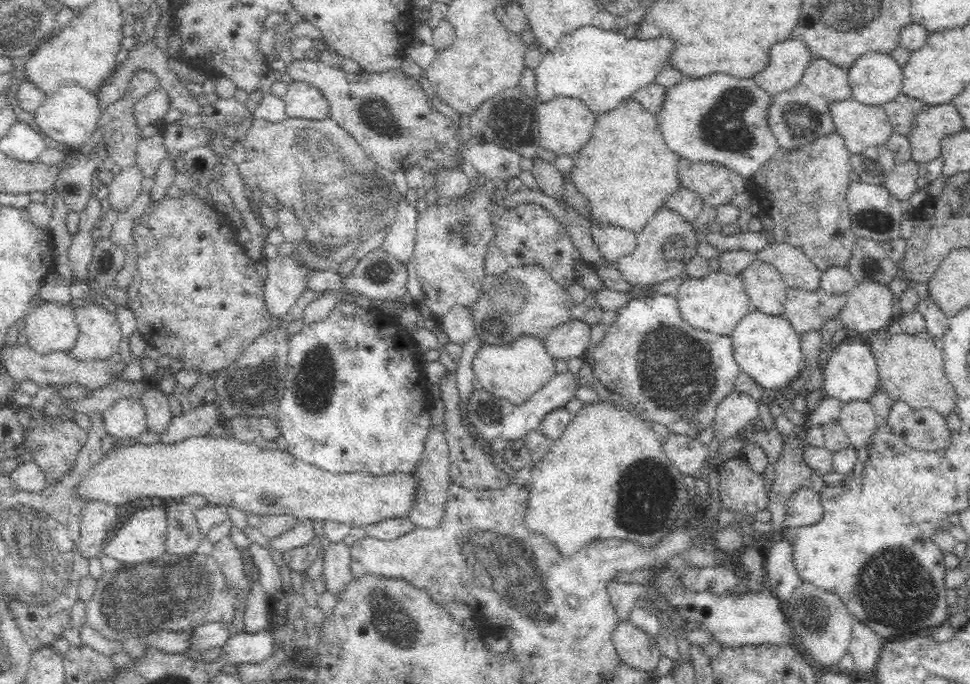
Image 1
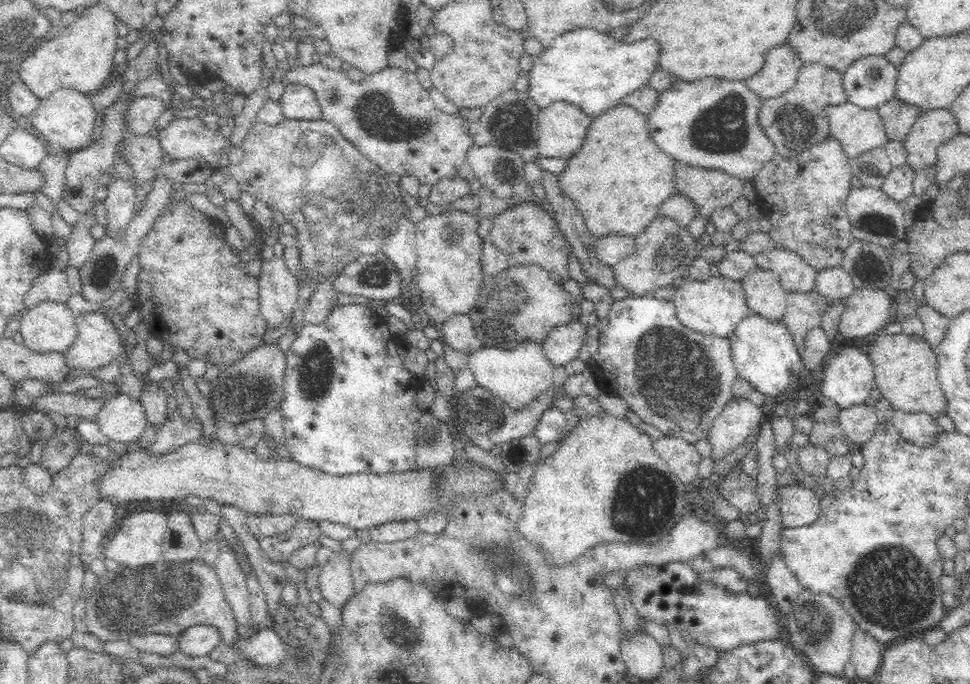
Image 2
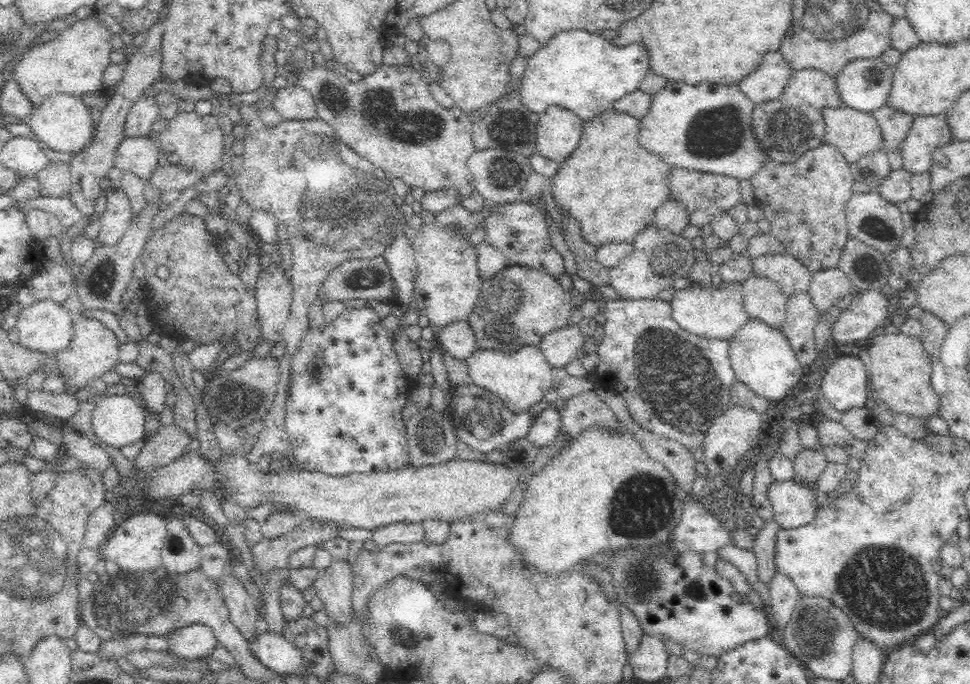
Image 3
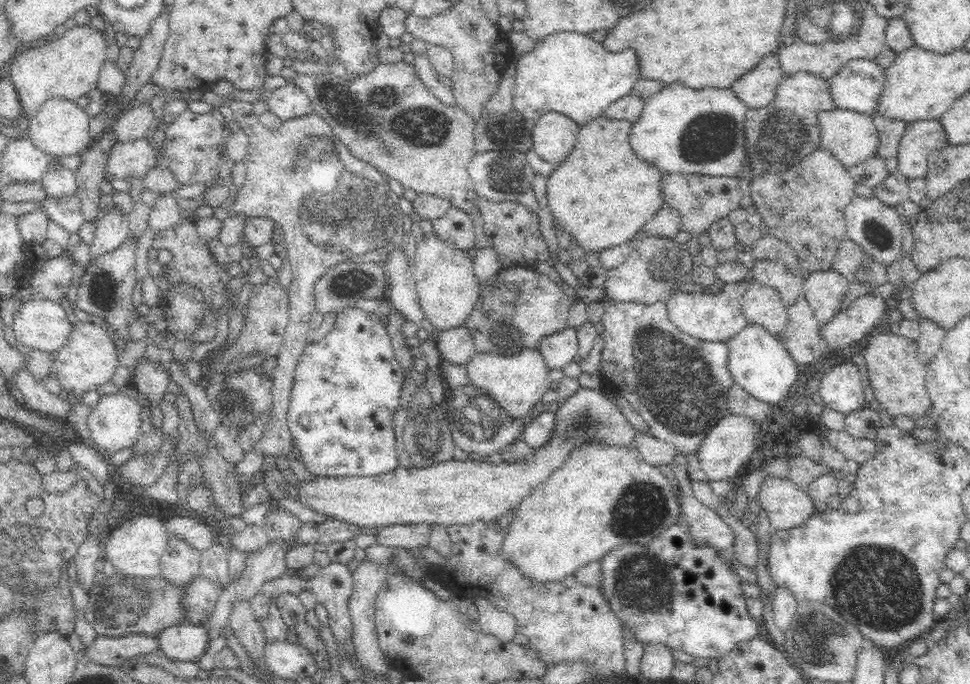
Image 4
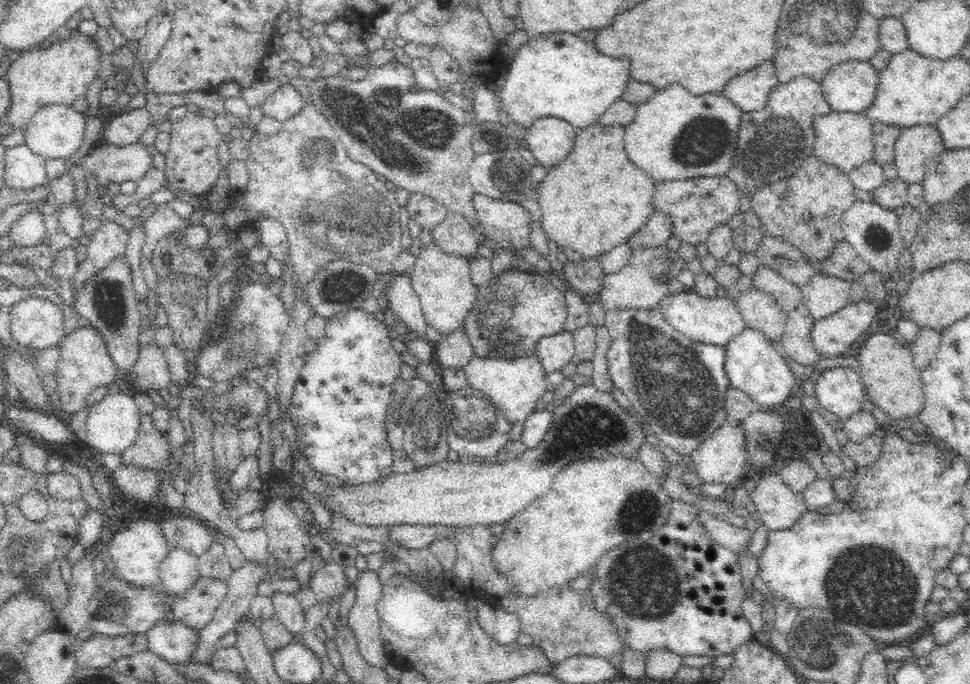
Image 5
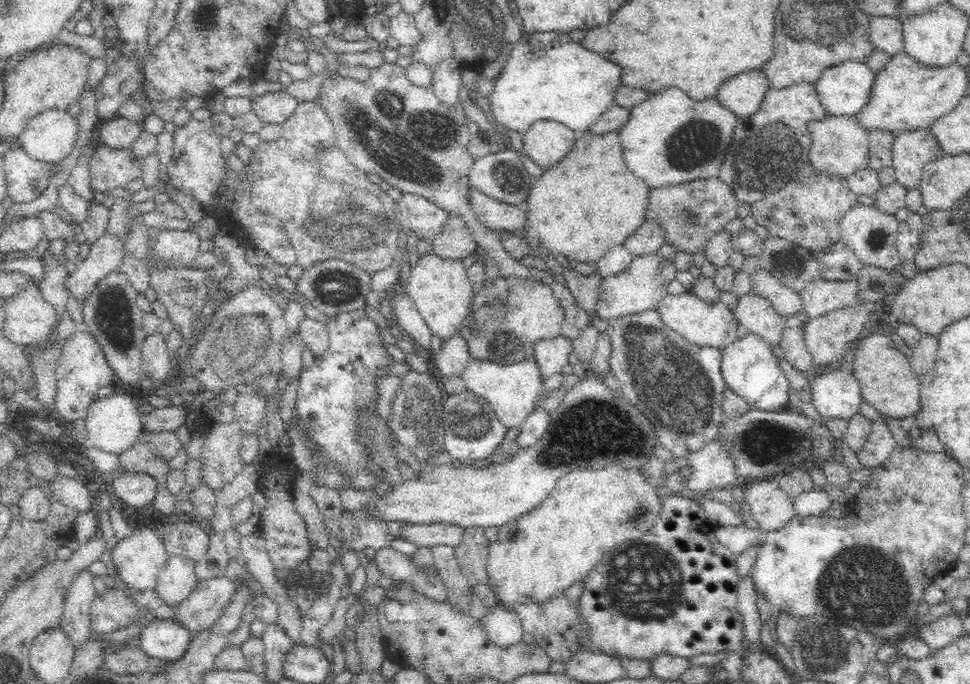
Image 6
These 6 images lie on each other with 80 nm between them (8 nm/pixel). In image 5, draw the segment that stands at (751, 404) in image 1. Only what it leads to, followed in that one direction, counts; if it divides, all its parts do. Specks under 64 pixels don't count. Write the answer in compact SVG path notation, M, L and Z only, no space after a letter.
M724 420L706 440L700 443L690 455L696 465L696 471L700 473L706 483L724 483L733 487L744 475L745 465L749 460L749 448L747 445L747 432L742 420Z

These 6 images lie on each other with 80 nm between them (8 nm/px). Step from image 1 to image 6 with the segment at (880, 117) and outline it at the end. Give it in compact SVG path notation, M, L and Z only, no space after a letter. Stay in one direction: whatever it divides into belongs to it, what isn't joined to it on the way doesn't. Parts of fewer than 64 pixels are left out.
M827 114L824 118L811 120L807 125L813 138L809 150L809 160L818 170L829 170L847 179L854 170L864 168L869 164L869 134L871 129L864 126L856 115Z

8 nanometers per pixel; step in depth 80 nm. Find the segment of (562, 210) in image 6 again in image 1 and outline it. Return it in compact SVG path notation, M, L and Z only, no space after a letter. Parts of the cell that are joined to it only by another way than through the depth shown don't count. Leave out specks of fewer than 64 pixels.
M628 97L615 109L598 114L590 140L574 155L575 166L571 173L578 190L594 205L598 221L638 232L646 226L656 210L665 206L668 198L681 188L681 158L682 156L668 146L657 113L650 112L634 97Z

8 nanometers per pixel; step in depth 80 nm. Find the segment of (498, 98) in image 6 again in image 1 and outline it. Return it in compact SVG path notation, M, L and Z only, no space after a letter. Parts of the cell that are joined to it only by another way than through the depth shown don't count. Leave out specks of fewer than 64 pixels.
M583 26L562 37L552 50L544 52L541 63L534 69L537 101L548 100L554 96L582 98L592 110L598 113L615 109L626 98L632 97L638 89L655 82L662 69L671 62L679 42L675 38L662 36L642 39L628 36L616 30L604 30L598 26Z

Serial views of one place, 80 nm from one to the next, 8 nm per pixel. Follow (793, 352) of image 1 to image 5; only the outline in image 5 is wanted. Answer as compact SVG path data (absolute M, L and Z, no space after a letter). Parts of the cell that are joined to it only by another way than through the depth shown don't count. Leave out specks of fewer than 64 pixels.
M746 327L727 345L725 367L731 386L735 386L750 395L752 400L772 408L783 407L790 400L792 386L797 382L786 358L776 351L774 341L768 339L764 331Z

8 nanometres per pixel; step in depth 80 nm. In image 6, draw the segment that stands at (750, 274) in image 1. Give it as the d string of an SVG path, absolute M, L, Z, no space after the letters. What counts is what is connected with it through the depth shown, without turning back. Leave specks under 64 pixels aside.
M752 291L738 296L737 301L735 313L742 331L756 333L771 345L779 344L787 317L780 314L768 298Z

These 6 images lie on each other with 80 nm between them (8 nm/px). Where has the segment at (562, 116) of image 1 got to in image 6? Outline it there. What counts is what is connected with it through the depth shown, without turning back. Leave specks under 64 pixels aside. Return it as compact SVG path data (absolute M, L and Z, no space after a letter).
M536 120L522 135L524 153L543 170L558 164L577 139L577 132L556 120Z

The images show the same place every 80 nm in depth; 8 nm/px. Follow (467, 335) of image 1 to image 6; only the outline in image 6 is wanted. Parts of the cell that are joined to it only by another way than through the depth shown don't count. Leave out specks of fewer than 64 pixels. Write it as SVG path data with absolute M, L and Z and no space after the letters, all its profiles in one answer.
M458 332L451 338L444 339L440 350L434 353L435 369L441 374L462 374L472 358L469 346Z

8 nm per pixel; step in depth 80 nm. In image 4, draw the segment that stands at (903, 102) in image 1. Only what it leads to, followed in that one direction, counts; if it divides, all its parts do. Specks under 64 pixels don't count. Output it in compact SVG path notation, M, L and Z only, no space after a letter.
M876 110L872 117L880 137L876 153L886 159L890 156L897 156L901 138L904 136L910 122L903 118L886 116L879 110Z

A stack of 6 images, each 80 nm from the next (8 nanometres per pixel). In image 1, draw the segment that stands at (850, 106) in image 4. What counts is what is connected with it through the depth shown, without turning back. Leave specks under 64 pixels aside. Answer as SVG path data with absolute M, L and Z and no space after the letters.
M868 51L849 68L853 96L870 105L886 104L902 94L903 66L891 54Z

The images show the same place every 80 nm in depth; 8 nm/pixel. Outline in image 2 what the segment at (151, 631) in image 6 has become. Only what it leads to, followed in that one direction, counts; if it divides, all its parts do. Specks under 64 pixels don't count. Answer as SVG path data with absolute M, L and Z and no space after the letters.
M213 624L191 626L179 634L181 651L186 655L201 657L223 642L222 633Z

